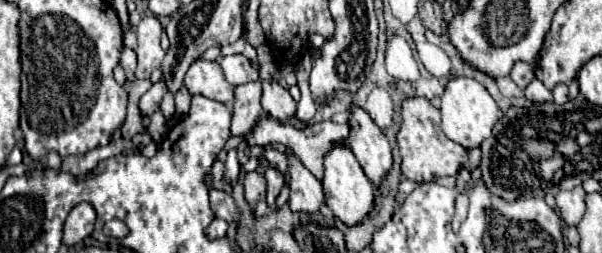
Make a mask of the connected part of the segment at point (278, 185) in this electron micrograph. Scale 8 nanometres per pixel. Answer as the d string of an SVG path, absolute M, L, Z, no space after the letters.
M267 168L265 178L267 178L267 204L271 210L275 210L275 202L277 202L277 196L279 196L285 180L283 180L283 174L275 168Z

